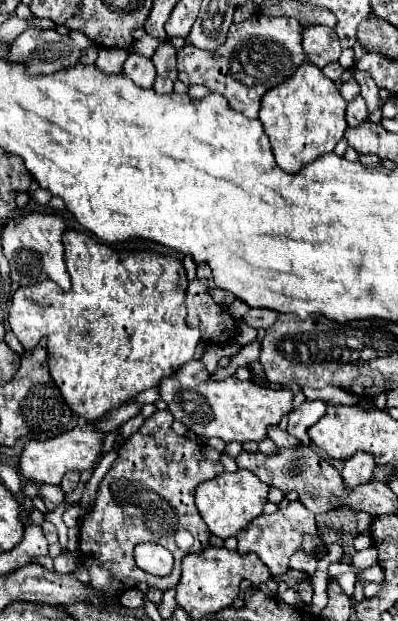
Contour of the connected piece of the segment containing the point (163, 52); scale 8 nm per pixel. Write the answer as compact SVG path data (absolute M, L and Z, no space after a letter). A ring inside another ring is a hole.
M166 41L159 45L151 58L158 76L176 80L176 48Z

